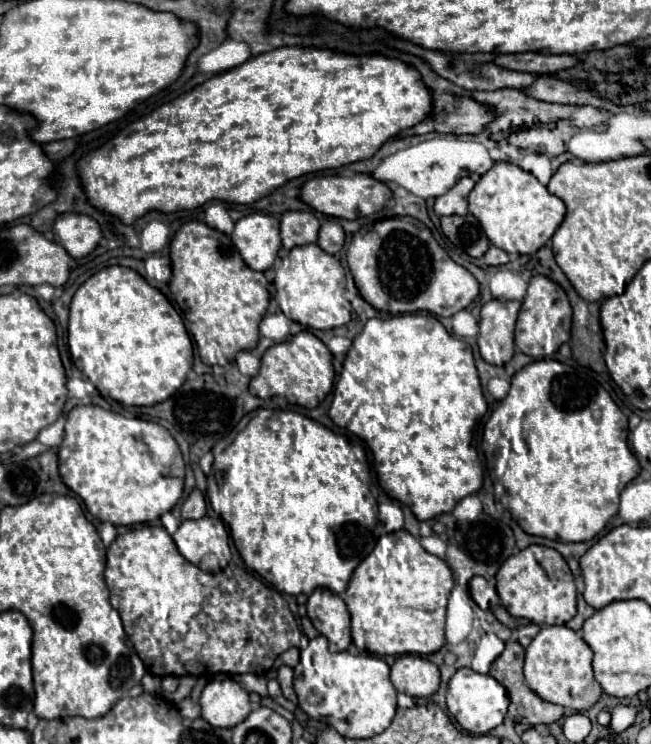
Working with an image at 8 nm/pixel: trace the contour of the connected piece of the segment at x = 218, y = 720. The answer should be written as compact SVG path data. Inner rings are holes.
M233 679L209 681L201 693L201 717L213 727L235 727L251 713L249 693Z

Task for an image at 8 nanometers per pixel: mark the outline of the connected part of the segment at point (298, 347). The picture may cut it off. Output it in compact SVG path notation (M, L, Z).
M301 331L289 341L273 345L265 351L261 359L261 371L251 379L249 391L261 399L267 399L271 395L285 395L291 403L313 409L325 399L325 395L333 387L335 371L331 361L333 355L325 347L325 343L309 331Z

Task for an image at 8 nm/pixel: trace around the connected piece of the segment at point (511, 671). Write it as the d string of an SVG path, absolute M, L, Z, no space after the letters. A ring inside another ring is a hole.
M507 641L505 643L505 651L497 657L497 661L493 663L489 675L495 677L509 693L509 699L511 699L511 705L508 707L508 716L511 717L516 723L525 723L525 725L536 726L539 724L551 724L555 721L559 721L563 717L563 707L561 705L553 705L553 703L547 703L543 701L541 697L537 697L525 683L523 679L523 669L521 669L521 663L523 663L523 657L525 657L525 649L517 643L517 641Z

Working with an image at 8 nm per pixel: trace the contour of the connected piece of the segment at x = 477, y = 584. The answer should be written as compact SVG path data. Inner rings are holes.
M479 575L473 577L469 581L469 593L481 609L493 609L493 607L499 605L499 595L495 591L493 579L485 579L485 577L479 577Z

